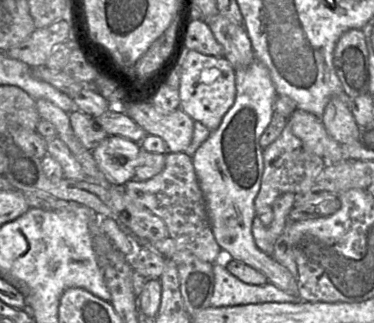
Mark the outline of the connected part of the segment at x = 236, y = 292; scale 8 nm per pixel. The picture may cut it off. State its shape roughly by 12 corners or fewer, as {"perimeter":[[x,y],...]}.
{"perimeter":[[213,263],[210,306],[304,302],[267,282],[251,285]]}

